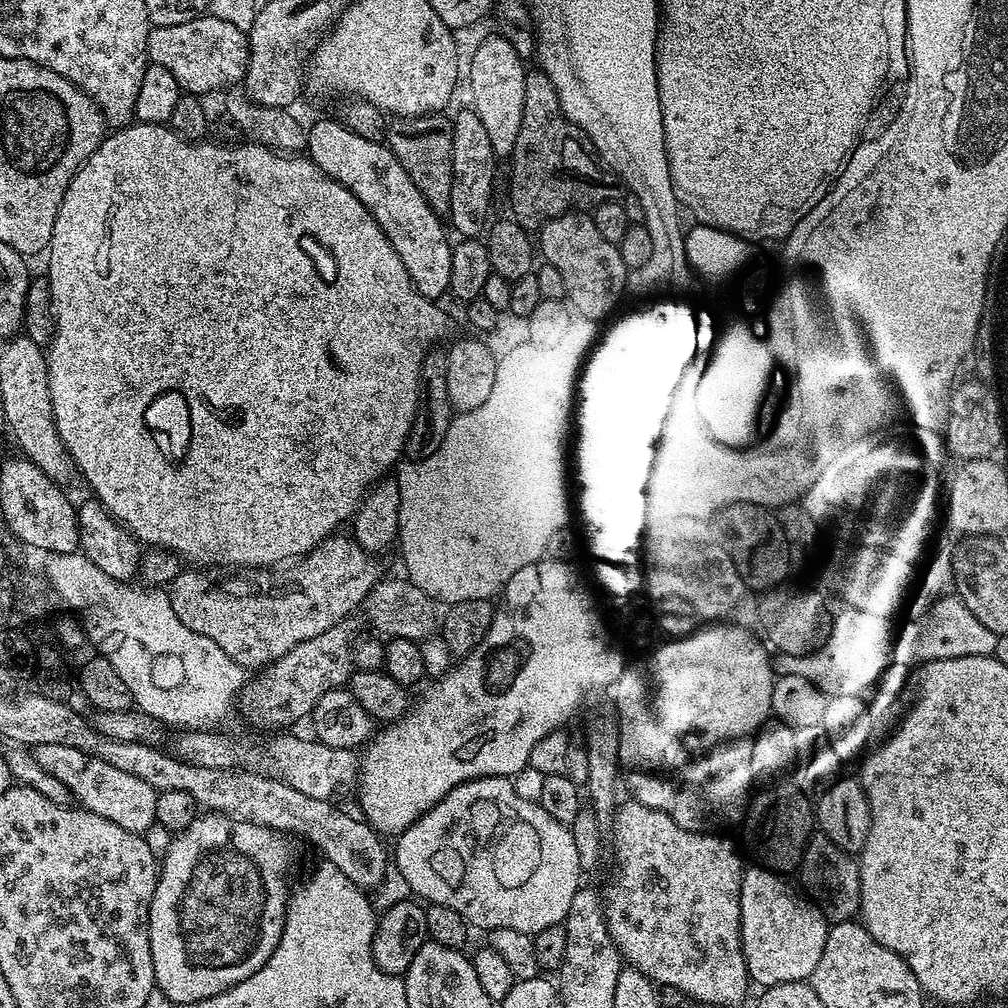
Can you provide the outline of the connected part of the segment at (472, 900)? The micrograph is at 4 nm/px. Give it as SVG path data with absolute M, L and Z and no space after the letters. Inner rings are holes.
M484 776L481 780L471 780L450 790L450 794L446 794L446 798L438 801L425 816L415 820L406 831L395 837L394 868L408 884L409 893L415 894L421 901L428 904L446 906L450 910L454 910L463 920L467 920L469 925L476 927L477 924L478 927L484 928L483 930L509 928L535 934L545 930L548 926L564 923L574 896L582 887L582 881L580 881L582 869L578 862L578 846L574 846L571 829L565 824L558 823L554 818L550 818L550 814L546 814L546 810L540 807L539 803L532 801L531 804L530 801L523 800L516 793L516 788L512 783L513 781L506 776Z

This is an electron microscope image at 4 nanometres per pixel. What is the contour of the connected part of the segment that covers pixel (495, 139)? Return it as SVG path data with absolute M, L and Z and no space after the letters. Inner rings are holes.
M499 34L487 35L487 38L480 44L478 50L474 52L472 58L472 69L470 79L472 80L474 93L473 111L479 116L479 121L486 129L489 137L490 146L498 158L511 157L514 144L518 138L518 130L522 124L522 99L525 97L525 78L527 76L526 68L523 68L523 59L503 36Z

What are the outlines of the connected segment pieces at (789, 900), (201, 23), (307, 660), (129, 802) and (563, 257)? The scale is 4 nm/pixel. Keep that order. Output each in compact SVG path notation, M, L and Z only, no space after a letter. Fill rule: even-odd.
M764 866L755 867L745 867L740 887L740 941L744 951L744 961L748 967L749 981L764 988L773 988L782 982L807 981L814 974L814 966L818 966L818 958L822 958L822 946L826 946L829 921L807 895L799 896L780 877L783 875Z
M204 14L195 22L182 22L165 28L153 27L146 56L151 63L170 70L180 89L200 94L204 88L204 68L243 69L248 59L248 49L245 33L241 29L230 22L222 22L222 18Z
M337 626L331 628L330 630L326 630L326 634L318 634L318 638L310 638L306 642L300 642L298 646L294 646L294 650L290 650L286 654L282 654L282 658L278 658L274 661L274 663L267 665L259 673L260 676L257 678L256 681L249 683L247 687L245 687L244 691L240 693L238 697L238 704L239 707L244 707L244 712L246 715L249 716L250 719L253 720L256 724L262 724L266 728L280 728L276 730L284 730L287 724L296 724L299 720L307 721L312 714L312 707L316 705L318 702L318 698L322 698L324 694L329 692L330 690L334 690L335 688L343 688L345 685L349 683L352 679L352 674L354 671L354 663L353 663L353 645L354 645L354 636L351 636L350 633L347 632L347 627L344 626Z
M37 744L31 749L31 754L38 766L69 788L73 801L79 807L122 826L122 830L137 834L144 834L157 823L158 793L154 786L150 786L150 782L142 782L142 778L134 778L134 774L126 774L126 770L118 770L118 766L102 762L102 758L94 758L82 750L74 750L74 746Z
M565 210L560 215L553 216L539 225L539 232L539 255L540 252L544 255L543 263L554 266L554 270L562 274L567 303L573 309L576 307L580 311L577 313L585 320L600 322L603 321L603 316L611 317L617 311L616 303L619 302L630 276L626 262L622 262L619 247L606 242L606 238L598 234L598 226L594 226L591 215L580 210Z

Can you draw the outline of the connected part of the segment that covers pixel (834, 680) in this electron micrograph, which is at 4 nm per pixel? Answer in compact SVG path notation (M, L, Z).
M845 607L844 612L836 612L834 619L832 621L832 633L826 638L826 642L822 647L819 648L817 652L811 652L809 656L790 656L787 657L786 663L788 663L788 668L786 668L787 675L789 676L801 676L806 678L810 682L814 682L814 686L818 686L818 690L822 690L825 696L837 696L838 694L864 694L867 693L867 688L870 689L877 683L879 676L884 670L886 670L889 663L894 660L894 654L892 654L892 628L890 625L889 617L879 616L878 614L866 614L862 610L854 610L853 608Z

